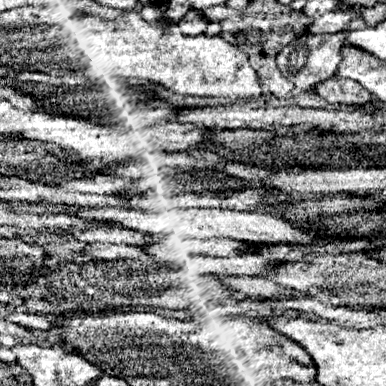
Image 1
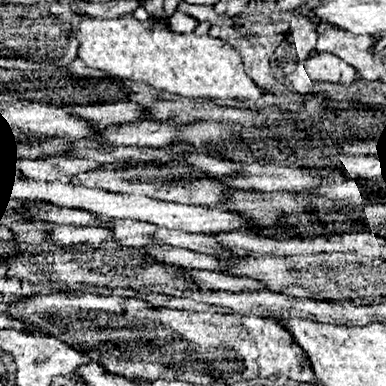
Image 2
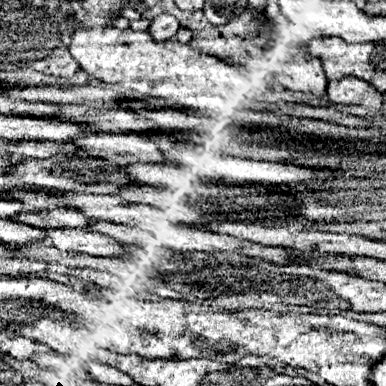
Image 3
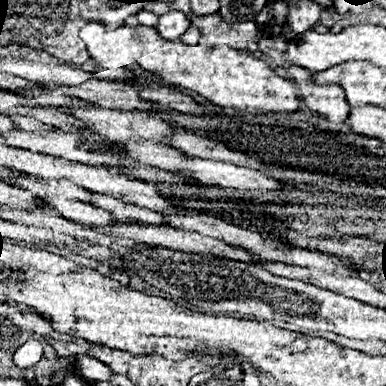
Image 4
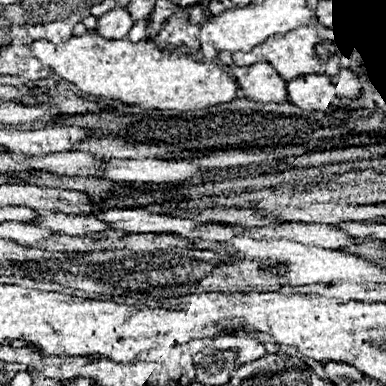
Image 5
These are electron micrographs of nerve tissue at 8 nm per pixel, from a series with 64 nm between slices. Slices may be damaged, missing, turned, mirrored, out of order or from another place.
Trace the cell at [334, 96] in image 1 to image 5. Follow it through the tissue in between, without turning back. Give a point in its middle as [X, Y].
[312, 94]

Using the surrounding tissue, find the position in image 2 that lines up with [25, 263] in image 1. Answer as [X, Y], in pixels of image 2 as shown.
[9, 245]

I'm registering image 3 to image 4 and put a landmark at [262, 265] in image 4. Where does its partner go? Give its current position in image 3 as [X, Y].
[261, 254]

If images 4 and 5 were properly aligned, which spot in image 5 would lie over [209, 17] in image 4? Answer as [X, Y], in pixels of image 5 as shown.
[153, 4]

